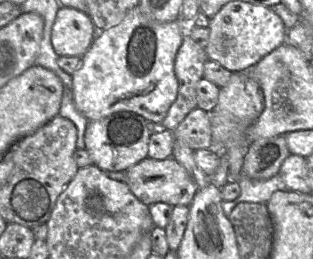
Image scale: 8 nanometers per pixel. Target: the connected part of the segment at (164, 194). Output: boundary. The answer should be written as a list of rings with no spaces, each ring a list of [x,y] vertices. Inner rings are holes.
[[[145,158],[125,171],[125,183],[141,202],[150,206],[161,202],[171,206],[190,206],[198,190],[187,170],[174,158]]]

